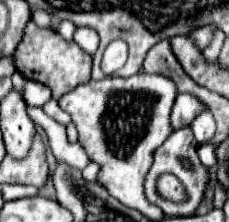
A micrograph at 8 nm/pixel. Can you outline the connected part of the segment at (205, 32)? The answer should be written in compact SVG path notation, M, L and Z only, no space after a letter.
M209 25L209 27L201 27L201 29L197 29L197 31L193 31L191 33L191 37L195 39L195 43L197 43L197 47L199 49L205 49L205 45L211 41L211 33L213 33L213 25Z

